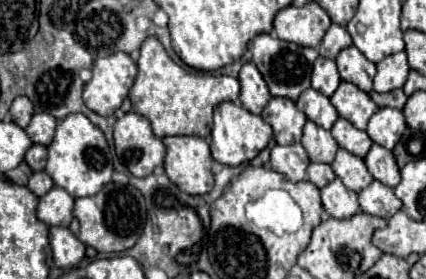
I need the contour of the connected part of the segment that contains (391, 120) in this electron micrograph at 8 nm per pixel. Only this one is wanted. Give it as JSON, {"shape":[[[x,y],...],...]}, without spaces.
{"shape":[[[384,107],[372,115],[366,131],[374,143],[378,143],[386,149],[394,149],[394,145],[400,141],[402,133],[404,133],[404,129],[406,129],[404,113],[400,109]]]}

